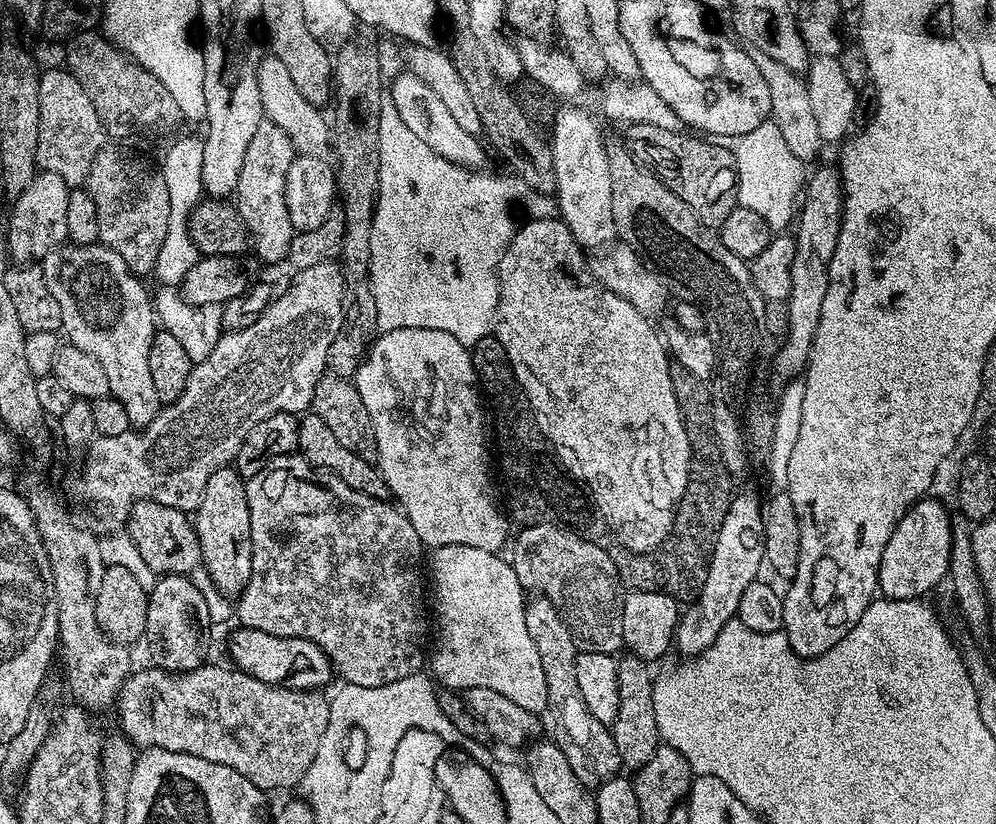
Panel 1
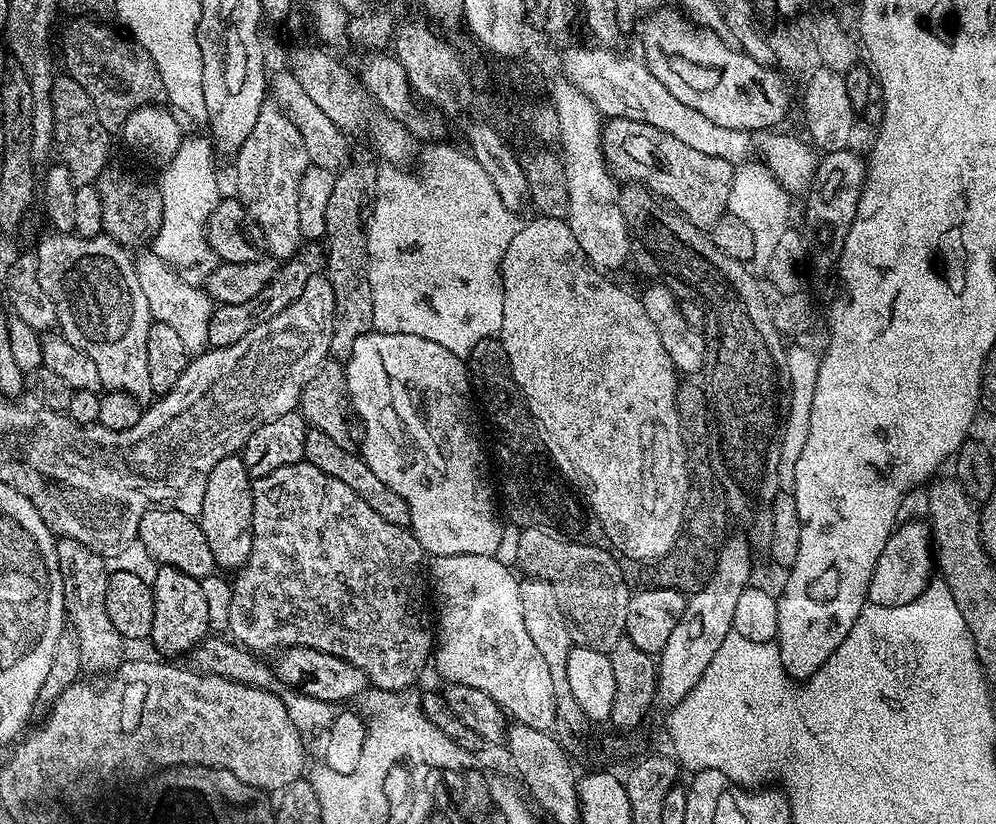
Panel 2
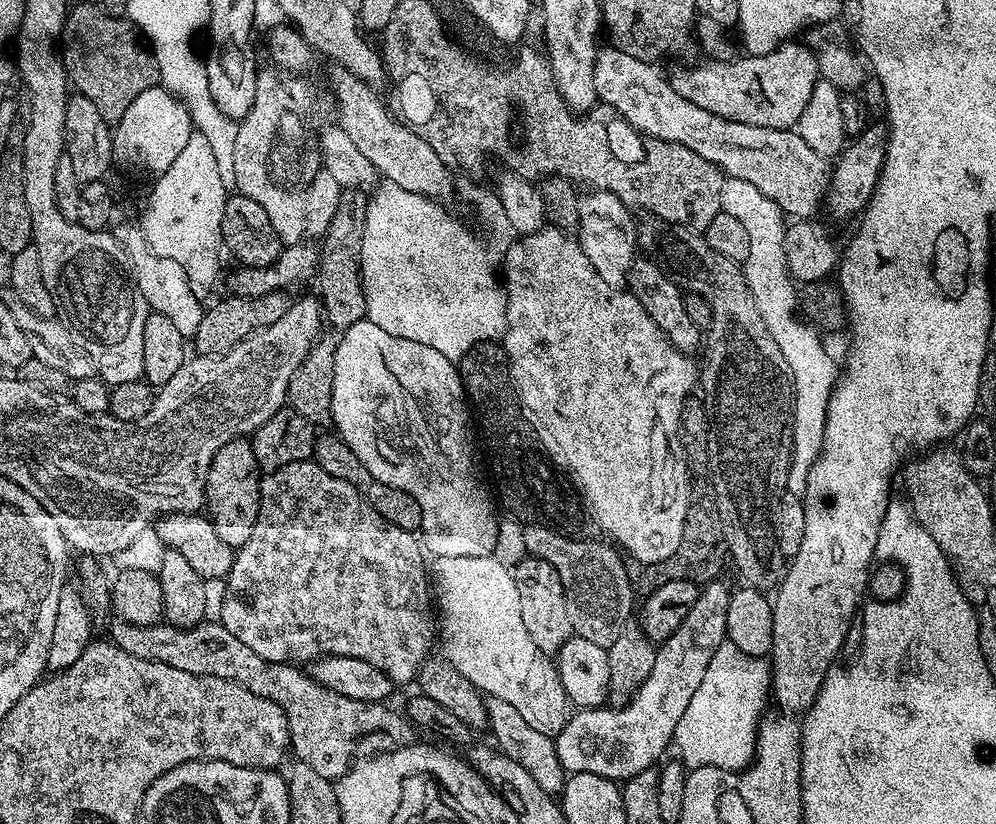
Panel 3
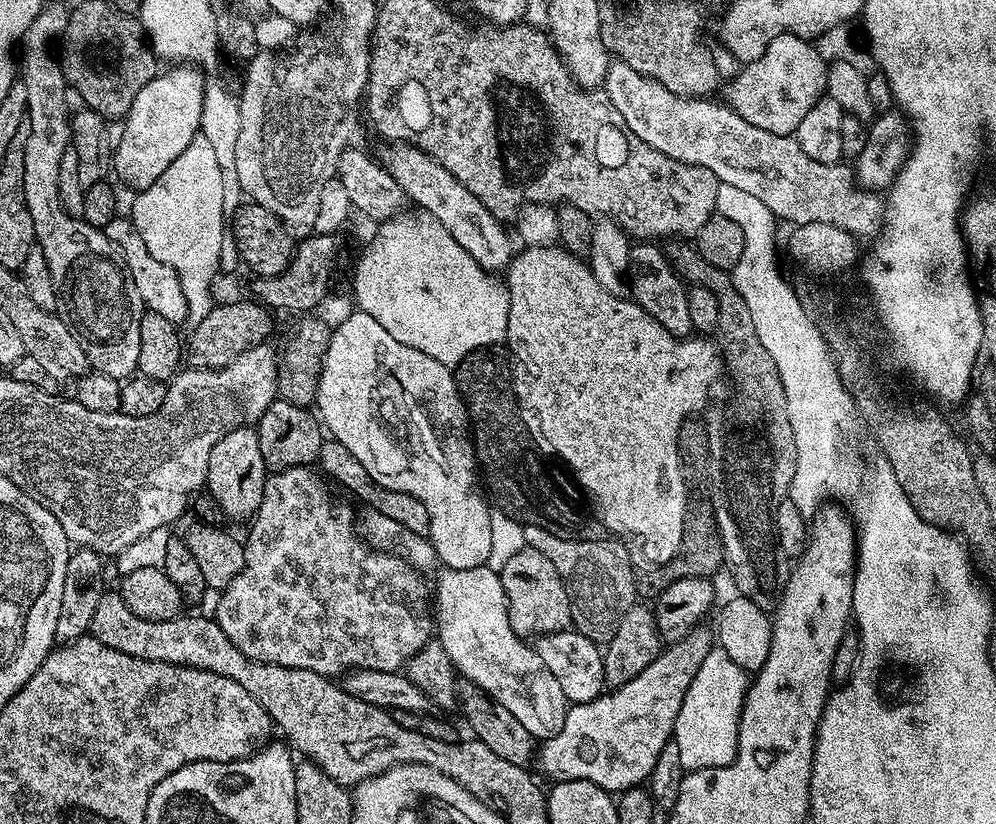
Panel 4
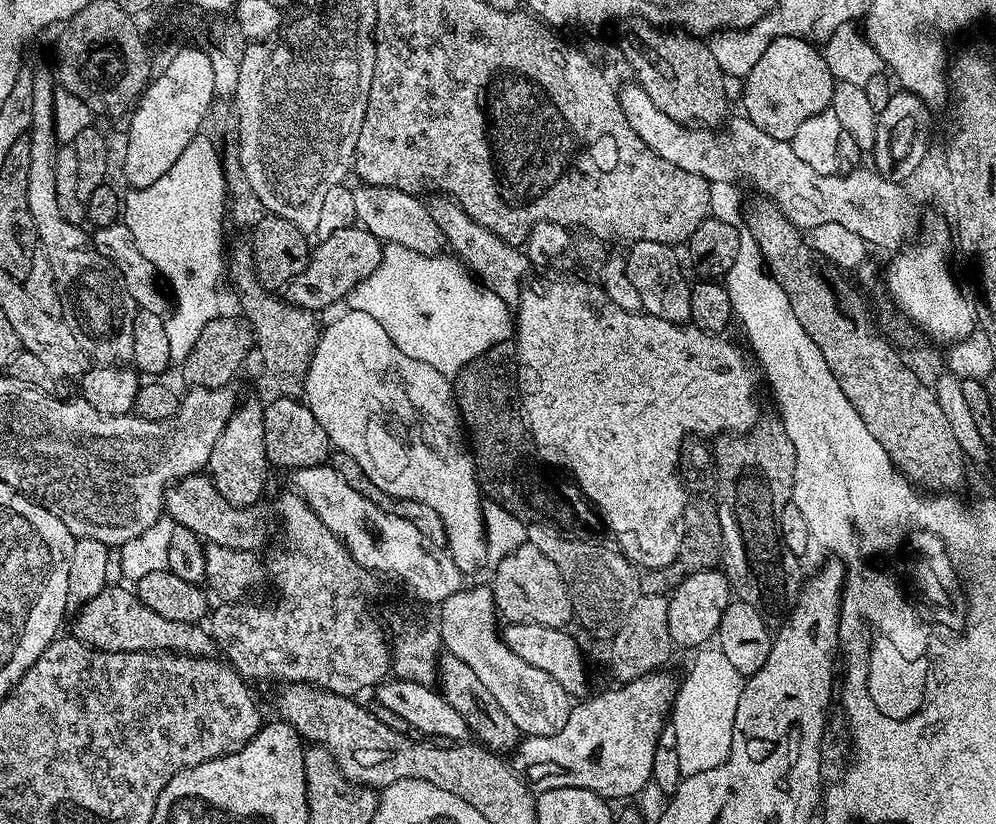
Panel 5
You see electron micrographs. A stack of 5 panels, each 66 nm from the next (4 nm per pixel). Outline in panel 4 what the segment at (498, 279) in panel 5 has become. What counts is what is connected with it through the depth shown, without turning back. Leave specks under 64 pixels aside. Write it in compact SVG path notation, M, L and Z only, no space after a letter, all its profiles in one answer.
M396 142L389 148L392 149L385 154L382 164L394 182L398 182L405 197L411 203L413 200L419 211L429 212L435 220L442 222L450 238L454 238L454 242L458 242L458 246L462 246L462 250L466 250L466 254L470 254L470 258L474 258L474 262L478 262L485 272L503 273L514 255L513 237L510 232L508 237L504 229L507 227L496 220L486 206L482 206L482 202L478 202L478 198L474 198L474 194L470 194L466 186L462 186L462 182L458 182L433 156L408 142Z

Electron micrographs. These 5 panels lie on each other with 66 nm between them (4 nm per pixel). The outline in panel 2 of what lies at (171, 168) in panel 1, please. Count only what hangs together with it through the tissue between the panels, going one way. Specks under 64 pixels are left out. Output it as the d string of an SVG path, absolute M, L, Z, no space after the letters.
M207 135L204 136L192 136L189 140L187 137L188 184L159 185L162 194L162 226L154 237L156 254L179 272L181 278L195 285L206 281L218 263L214 250L208 245L204 228L210 214L214 214L214 206L218 206L222 199L220 180L216 177L218 153L213 141Z

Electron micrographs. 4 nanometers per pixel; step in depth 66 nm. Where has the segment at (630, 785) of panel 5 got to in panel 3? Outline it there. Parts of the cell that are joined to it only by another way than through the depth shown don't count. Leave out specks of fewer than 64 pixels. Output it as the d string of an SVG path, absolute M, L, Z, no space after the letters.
M713 582L700 588L700 596L690 608L690 614L686 614L682 624L657 647L650 678L646 678L644 685L624 707L581 708L569 715L566 726L554 738L558 762L562 762L565 773L598 774L607 780L623 782L634 778L634 774L642 774L642 770L653 767L661 759L659 756L670 748L678 721L682 719L686 706L690 706L690 698L694 698L694 690L698 690L698 685L706 674L706 666L710 666L710 658L714 658L718 646L726 643L726 606L730 588L720 583Z

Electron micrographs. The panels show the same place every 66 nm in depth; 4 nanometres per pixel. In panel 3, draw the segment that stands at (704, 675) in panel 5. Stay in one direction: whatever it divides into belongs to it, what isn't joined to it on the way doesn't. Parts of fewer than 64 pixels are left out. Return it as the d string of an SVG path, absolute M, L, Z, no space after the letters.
M733 644L718 646L706 674L682 713L674 737L679 759L689 769L721 768L739 772L752 763L756 754L756 729L763 710L770 704L772 669L767 659L747 656Z

